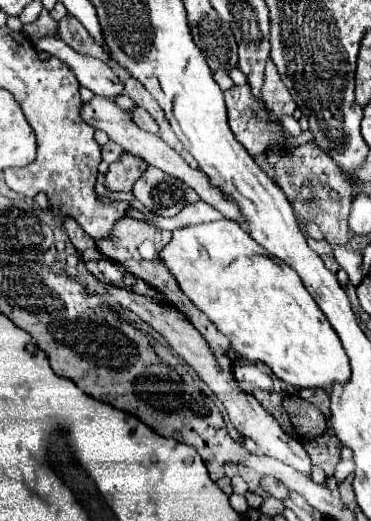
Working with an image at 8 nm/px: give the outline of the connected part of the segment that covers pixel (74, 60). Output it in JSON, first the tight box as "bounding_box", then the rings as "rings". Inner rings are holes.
{"bounding_box":[35,36,125,98],"rings":[[[53,36],[39,38],[35,42],[35,48],[67,62],[69,68],[75,72],[79,84],[89,88],[97,96],[117,98],[125,90],[123,82],[115,76],[115,72],[103,60],[95,60],[91,56],[79,56],[75,50],[67,48],[67,44],[63,44],[63,40],[59,38],[53,38]]]}

